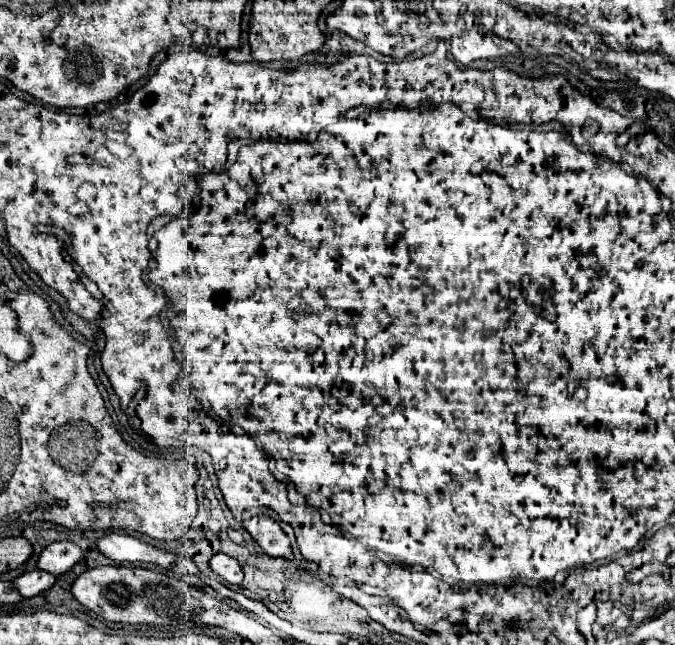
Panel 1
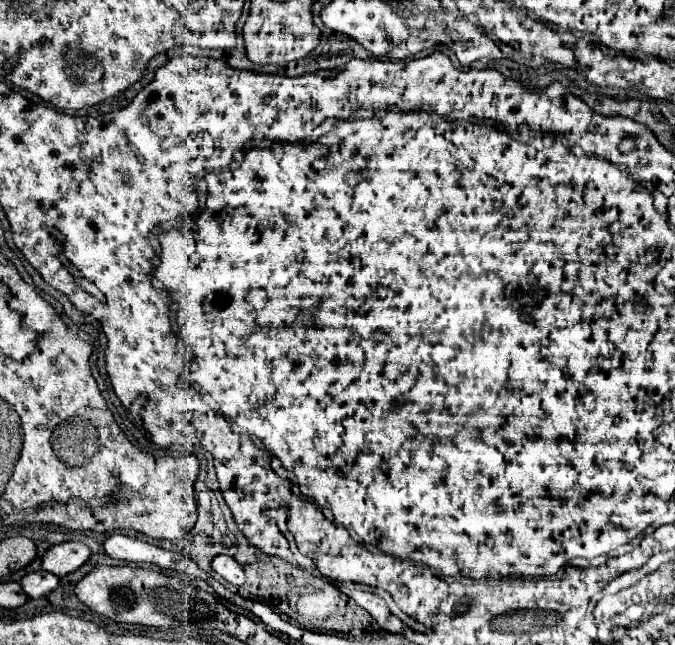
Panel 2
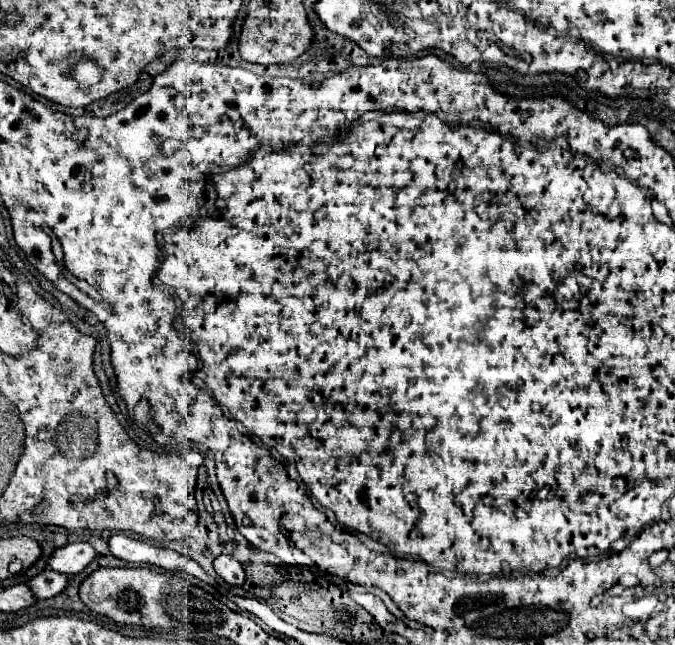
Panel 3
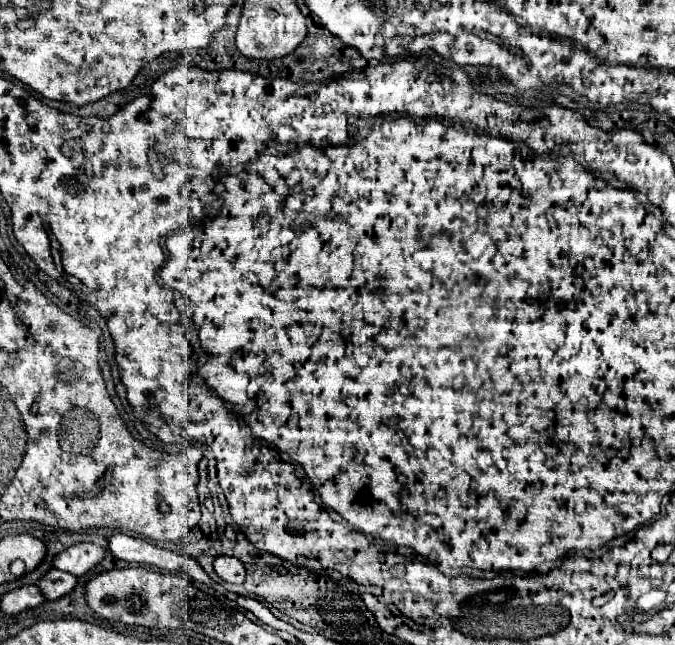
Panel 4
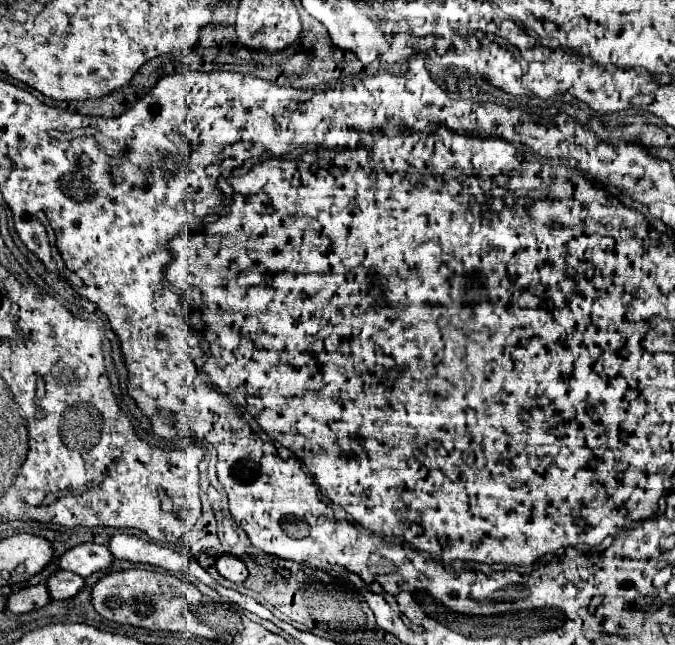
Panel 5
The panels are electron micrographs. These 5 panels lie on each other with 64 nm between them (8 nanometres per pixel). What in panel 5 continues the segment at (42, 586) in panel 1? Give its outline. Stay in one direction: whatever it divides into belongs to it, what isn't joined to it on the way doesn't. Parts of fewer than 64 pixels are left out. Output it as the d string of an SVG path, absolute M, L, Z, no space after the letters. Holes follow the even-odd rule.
M58 570L54 572L48 580L46 580L46 588L52 600L66 600L76 596L76 592L80 592L80 588L84 586L84 578L76 576L72 572L64 572Z

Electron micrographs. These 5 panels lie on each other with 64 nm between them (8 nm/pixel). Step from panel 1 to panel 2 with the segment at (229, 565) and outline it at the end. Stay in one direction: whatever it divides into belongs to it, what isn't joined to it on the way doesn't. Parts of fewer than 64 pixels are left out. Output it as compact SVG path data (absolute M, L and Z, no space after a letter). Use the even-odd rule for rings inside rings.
M218 554L212 560L212 570L218 572L226 582L230 582L234 586L242 586L246 580L242 566L232 556L226 556L226 554Z

